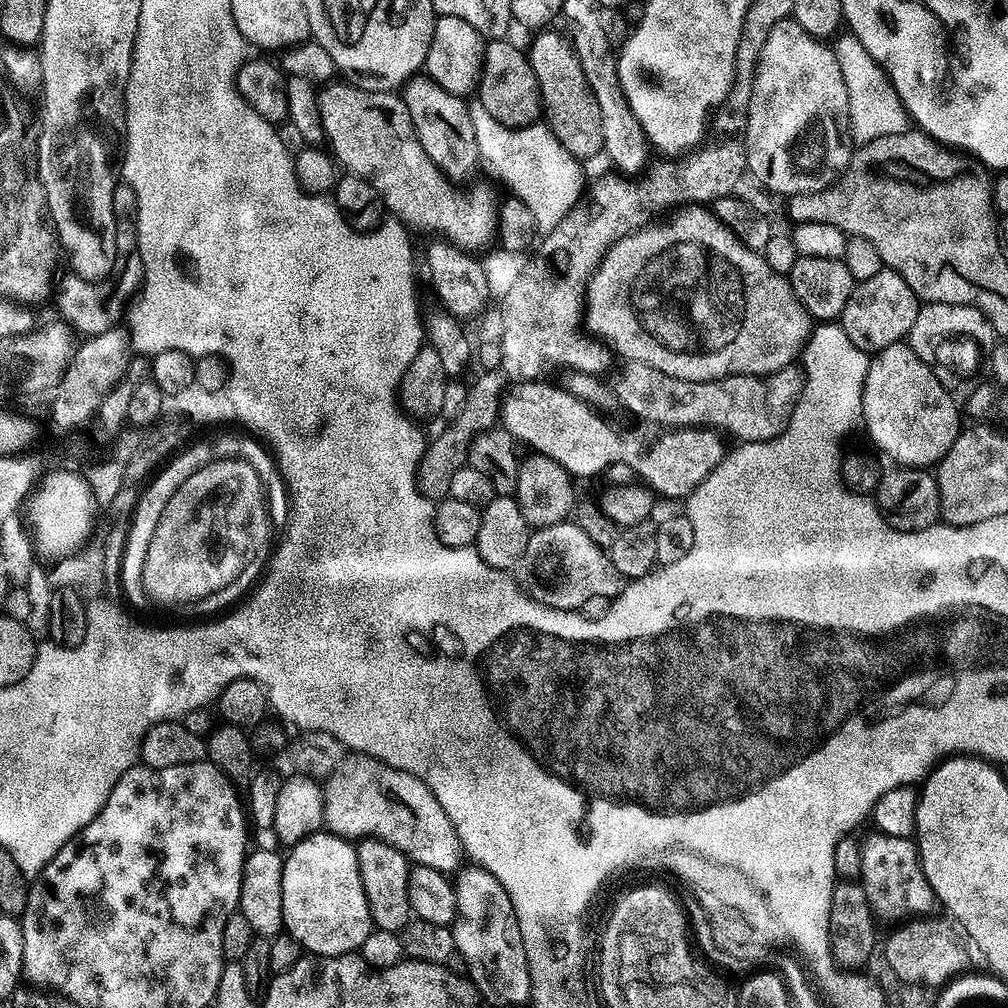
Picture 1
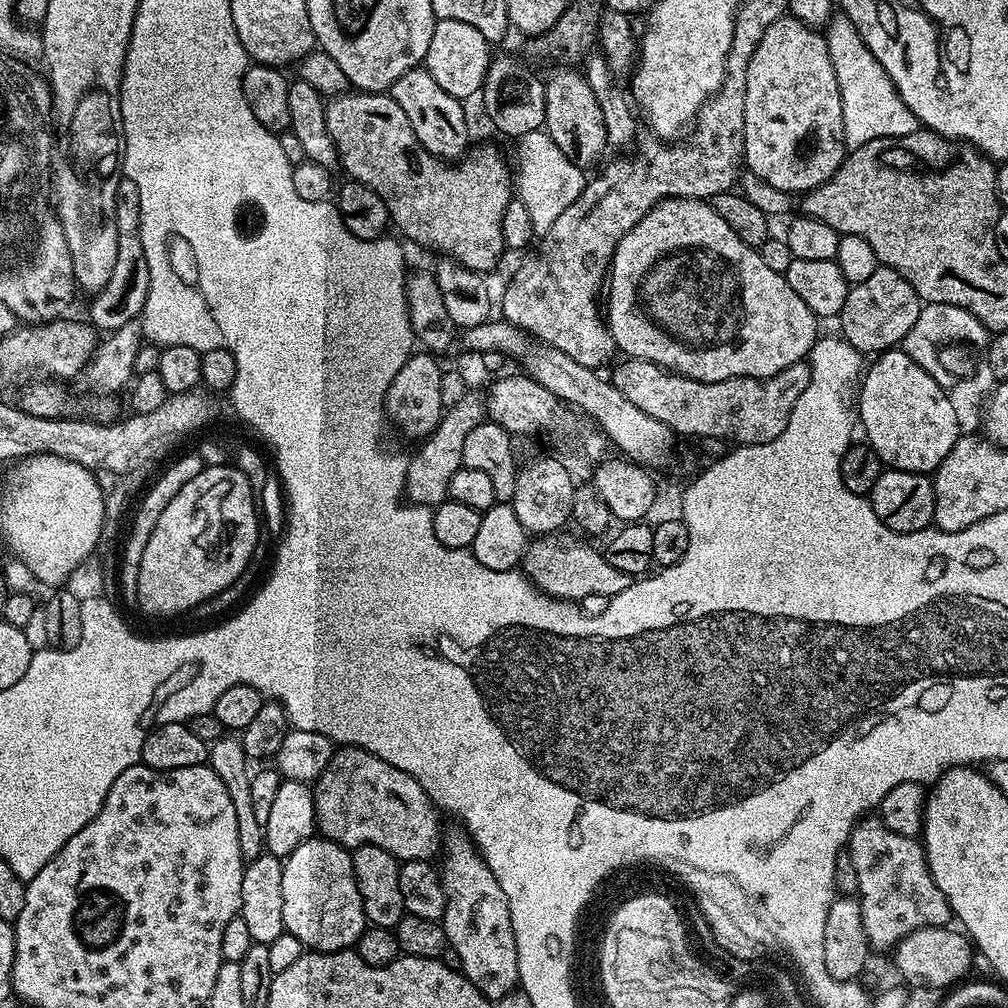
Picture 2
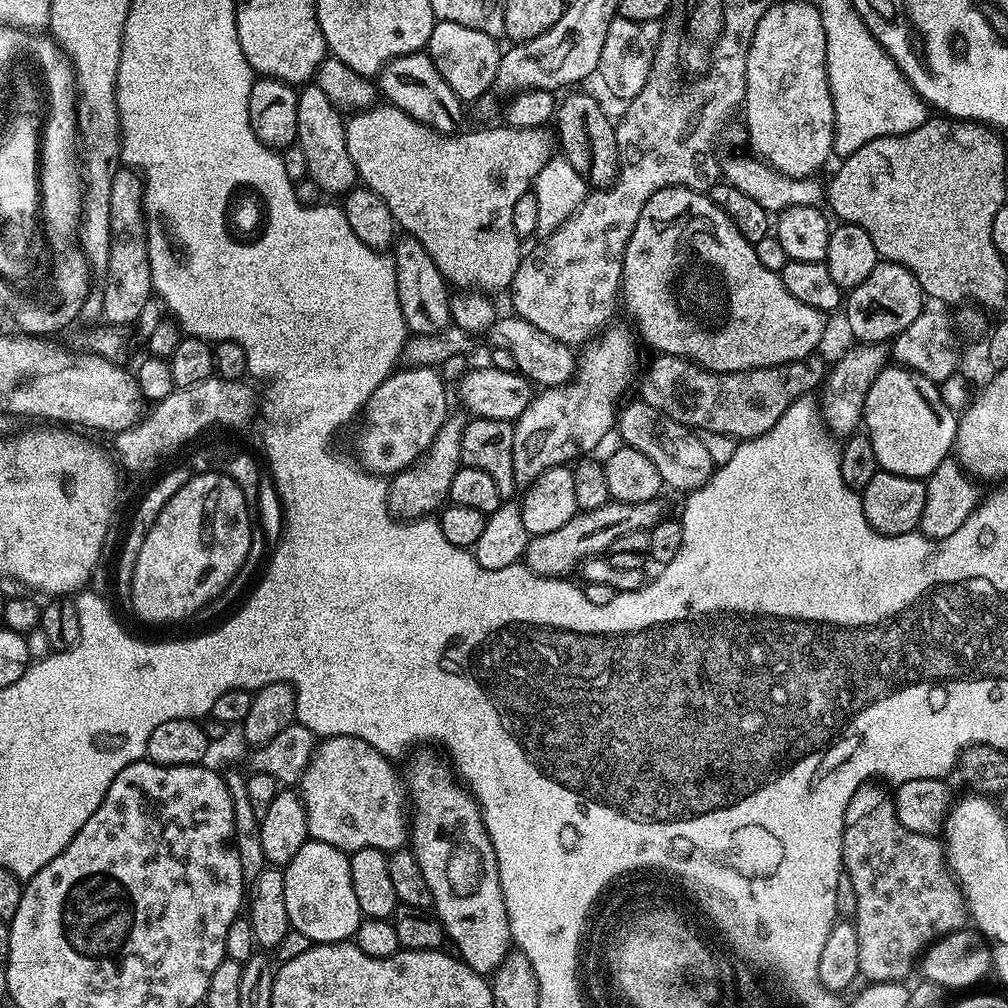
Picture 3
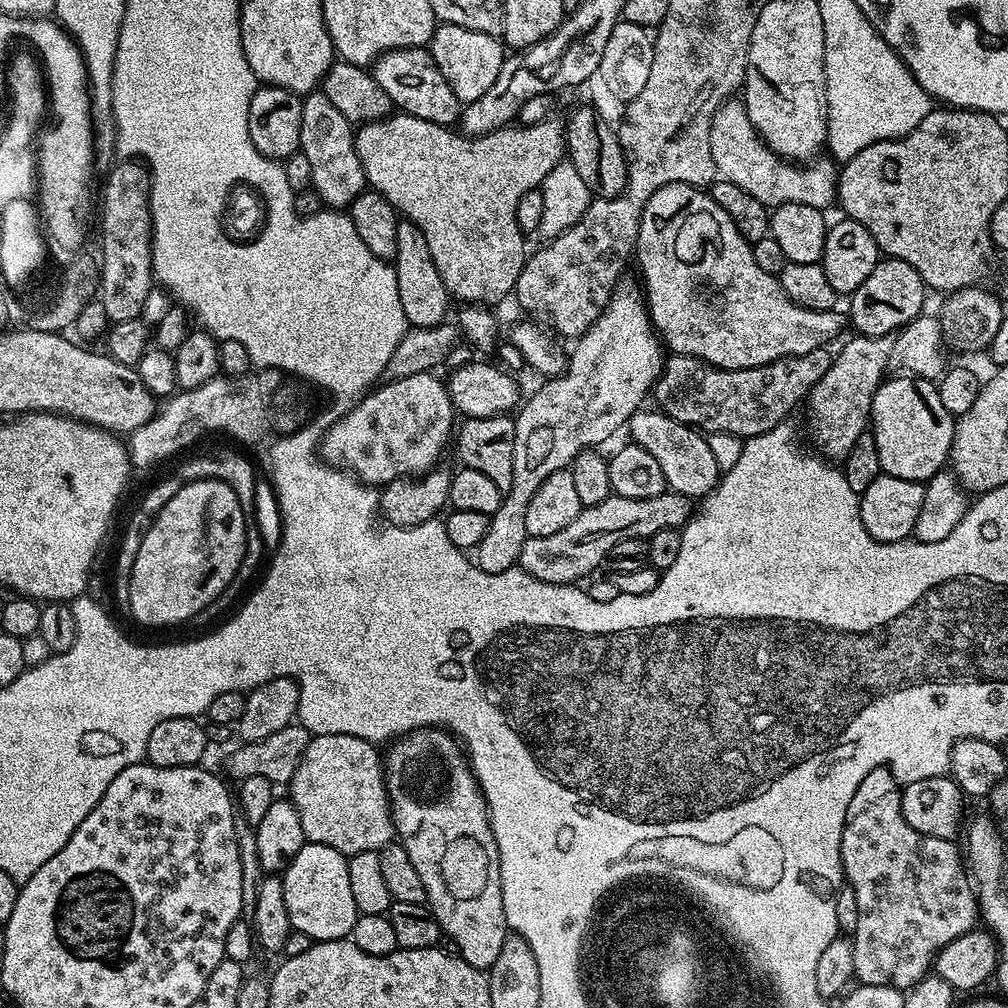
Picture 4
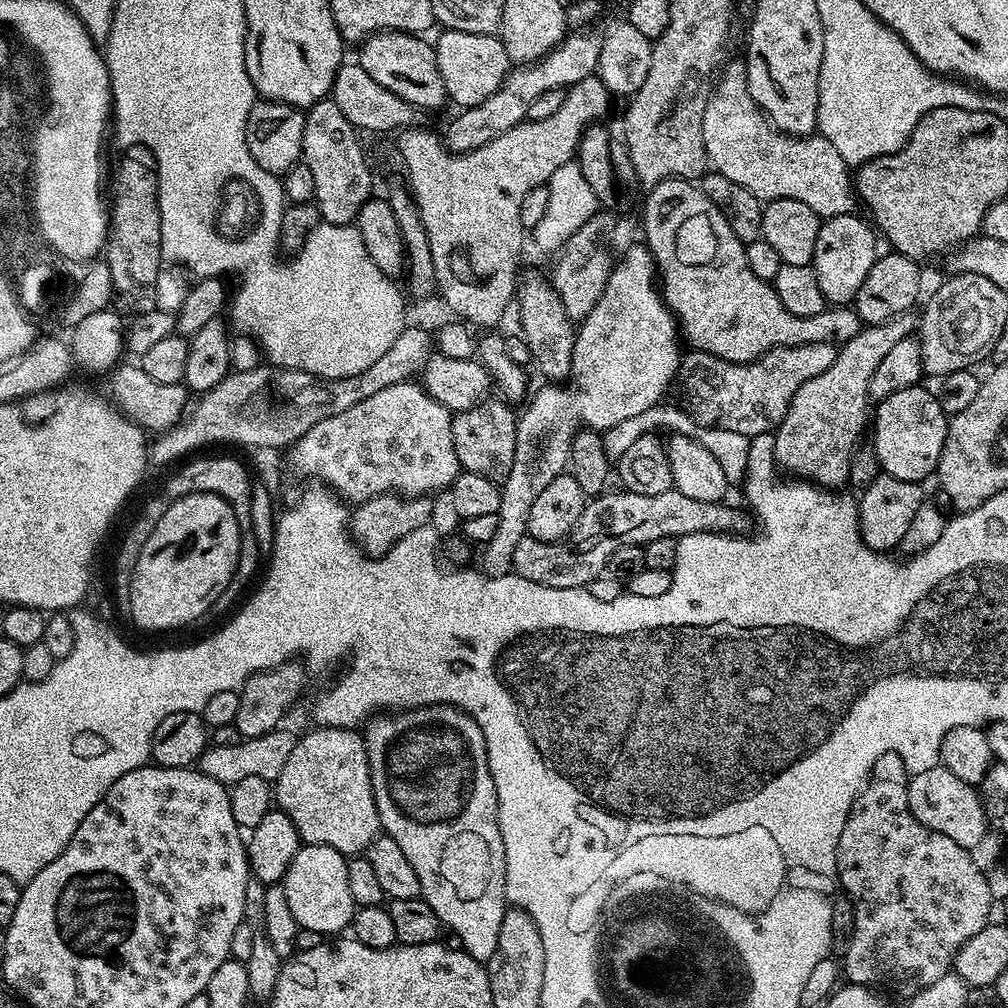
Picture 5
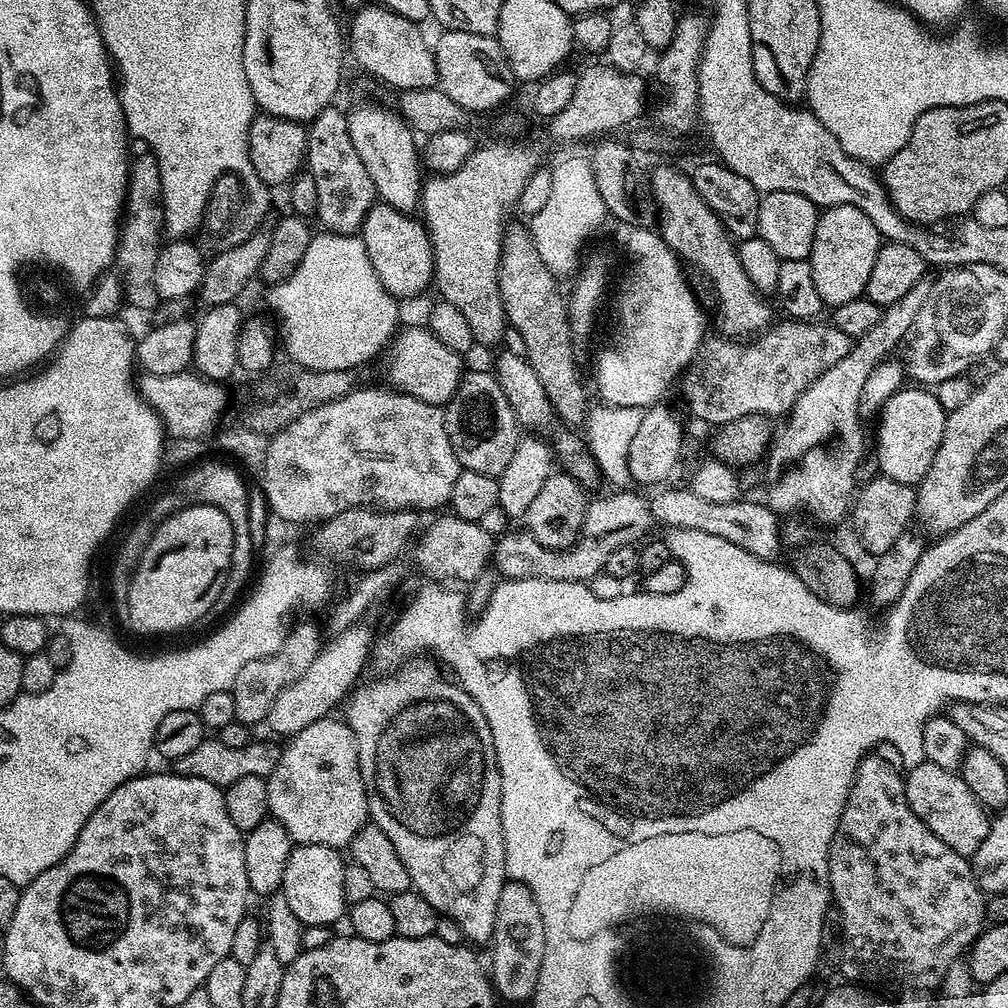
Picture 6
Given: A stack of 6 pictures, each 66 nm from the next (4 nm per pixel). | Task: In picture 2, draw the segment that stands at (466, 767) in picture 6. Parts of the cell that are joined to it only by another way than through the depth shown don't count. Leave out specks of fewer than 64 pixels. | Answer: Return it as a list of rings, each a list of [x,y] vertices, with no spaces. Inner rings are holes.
[[[457,830],[449,836],[447,833],[442,840],[443,856],[442,879],[448,901],[442,923],[451,951],[456,951],[456,956],[460,959],[458,968],[464,977],[487,1000],[498,1002],[504,996],[513,995],[520,983],[518,950],[508,899],[506,894],[502,894],[498,878],[494,878],[490,866],[480,857],[467,832]]]

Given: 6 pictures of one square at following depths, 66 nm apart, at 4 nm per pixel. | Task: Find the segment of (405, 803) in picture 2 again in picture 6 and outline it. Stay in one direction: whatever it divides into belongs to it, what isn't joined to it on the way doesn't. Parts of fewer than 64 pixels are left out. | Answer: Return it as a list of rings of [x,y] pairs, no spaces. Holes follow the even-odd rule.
[[[332,714],[323,716],[318,722],[310,722],[310,726],[295,732],[281,747],[278,762],[266,778],[268,815],[282,826],[286,826],[286,834],[290,834],[293,845],[313,844],[344,850],[351,845],[354,834],[358,834],[358,830],[362,830],[370,820],[354,734],[347,722],[343,719],[335,720],[334,717]]]

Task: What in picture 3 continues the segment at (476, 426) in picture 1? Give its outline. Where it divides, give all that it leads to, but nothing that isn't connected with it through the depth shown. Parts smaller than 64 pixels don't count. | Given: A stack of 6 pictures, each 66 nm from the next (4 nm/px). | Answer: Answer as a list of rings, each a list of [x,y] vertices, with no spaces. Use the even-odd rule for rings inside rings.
[[[453,411],[446,418],[446,422],[442,422],[442,430],[434,434],[432,445],[409,468],[403,468],[391,477],[388,485],[388,508],[393,516],[405,522],[428,518],[449,503],[450,482],[454,482],[454,474],[458,474],[462,466],[462,434],[469,419],[467,411]]]

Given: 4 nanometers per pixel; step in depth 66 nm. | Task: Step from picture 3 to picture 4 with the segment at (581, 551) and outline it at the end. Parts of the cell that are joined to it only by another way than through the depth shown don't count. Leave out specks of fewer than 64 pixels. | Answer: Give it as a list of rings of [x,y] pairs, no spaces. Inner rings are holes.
[[[671,490],[654,498],[622,498],[611,494],[597,505],[581,507],[578,518],[574,518],[570,526],[558,530],[558,534],[528,536],[518,566],[547,584],[575,585],[583,576],[591,577],[591,572],[607,561],[610,550],[614,550],[618,542],[626,538],[647,540],[663,528],[683,529],[693,512],[693,501]]]

